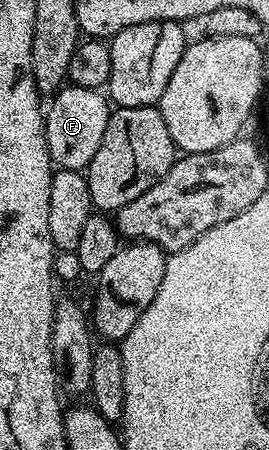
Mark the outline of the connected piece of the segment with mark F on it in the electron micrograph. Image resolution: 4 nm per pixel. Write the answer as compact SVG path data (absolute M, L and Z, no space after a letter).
M66 85L52 96L45 116L45 136L49 157L63 171L84 172L88 168L91 157L99 150L99 141L103 141L103 133L107 129L111 103L101 91L92 91Z

